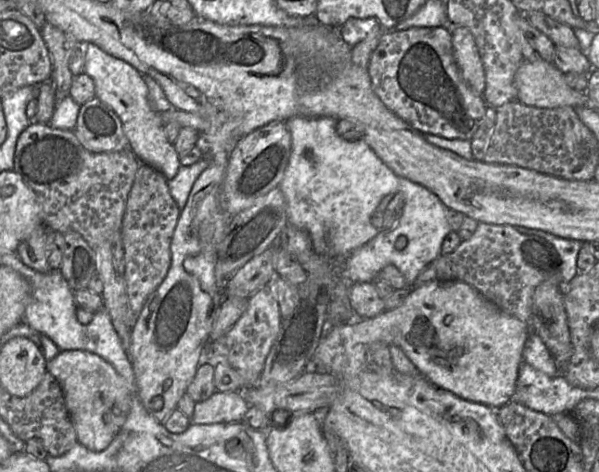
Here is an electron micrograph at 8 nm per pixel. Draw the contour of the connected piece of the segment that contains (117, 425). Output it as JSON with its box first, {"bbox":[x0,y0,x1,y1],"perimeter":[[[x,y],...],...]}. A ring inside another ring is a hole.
{"bbox":[47,350,131,452],"perimeter":[[[83,350],[60,351],[47,363],[47,371],[62,388],[78,442],[93,452],[105,450],[121,430],[131,409],[131,393],[123,377],[109,362]]]}

